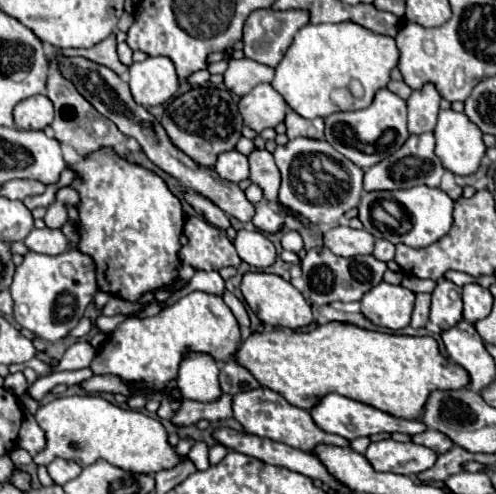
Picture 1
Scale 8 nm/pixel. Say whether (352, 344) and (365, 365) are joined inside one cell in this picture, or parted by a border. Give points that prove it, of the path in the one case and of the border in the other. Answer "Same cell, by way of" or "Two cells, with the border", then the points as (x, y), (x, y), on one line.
Same cell, by way of (357, 355)

